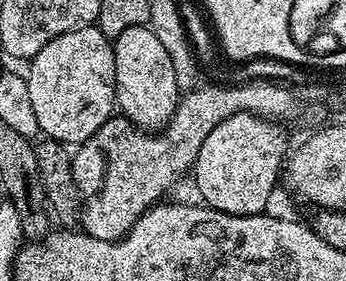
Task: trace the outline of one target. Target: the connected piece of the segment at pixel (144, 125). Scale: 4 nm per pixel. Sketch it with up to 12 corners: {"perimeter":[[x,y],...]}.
{"perimeter":[[149,26],[114,40],[116,104],[142,130],[174,116],[182,91]]}

